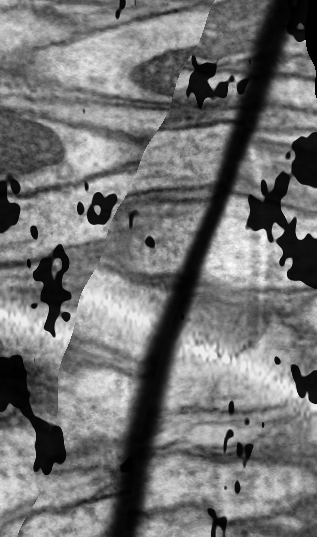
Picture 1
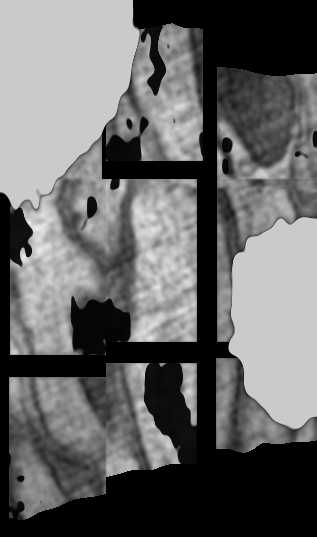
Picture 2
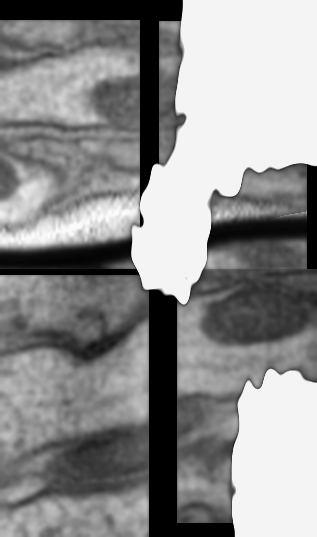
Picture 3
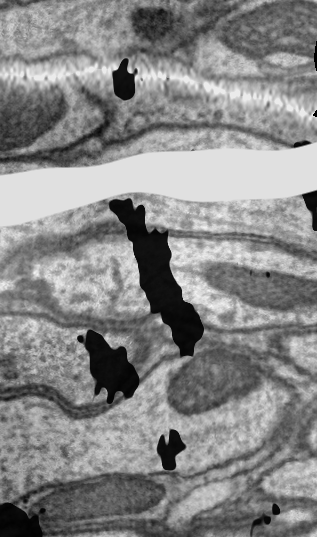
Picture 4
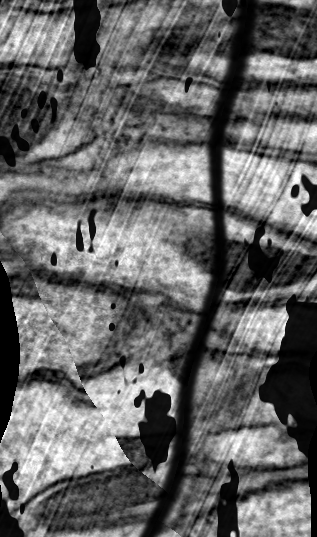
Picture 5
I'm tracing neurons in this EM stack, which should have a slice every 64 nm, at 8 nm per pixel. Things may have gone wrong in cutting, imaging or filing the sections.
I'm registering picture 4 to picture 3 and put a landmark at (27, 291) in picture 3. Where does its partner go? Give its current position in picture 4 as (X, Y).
(22, 348)

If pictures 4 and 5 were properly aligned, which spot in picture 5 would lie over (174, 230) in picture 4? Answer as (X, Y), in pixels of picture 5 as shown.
(172, 201)

